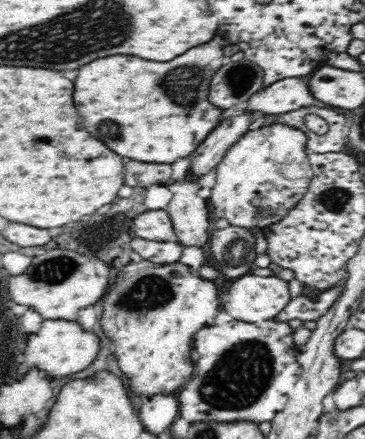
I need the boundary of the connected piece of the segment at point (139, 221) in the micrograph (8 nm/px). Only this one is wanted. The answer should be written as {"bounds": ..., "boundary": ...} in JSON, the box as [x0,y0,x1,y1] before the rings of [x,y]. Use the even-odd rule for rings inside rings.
{"bounds":[132,209,177,242],"boundary":[[[146,209],[132,219],[132,228],[138,237],[155,240],[155,242],[174,242],[177,240],[172,219],[166,209]]]}

